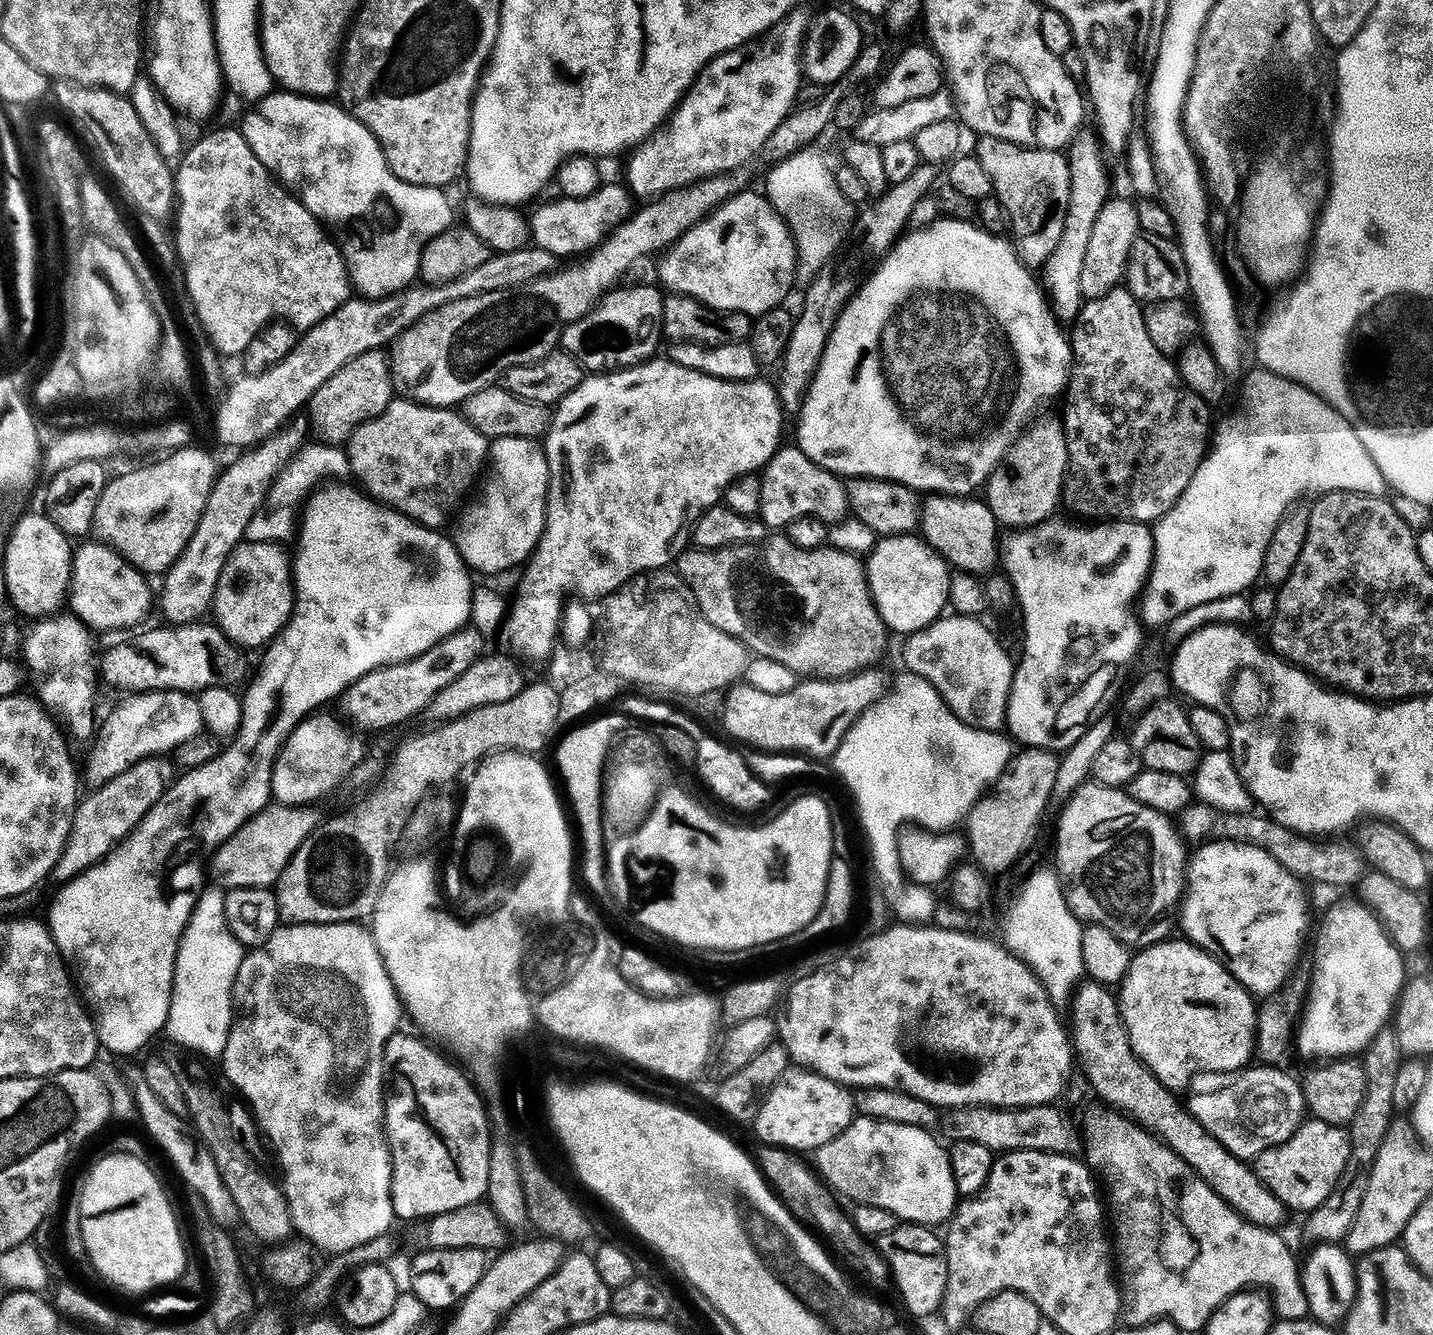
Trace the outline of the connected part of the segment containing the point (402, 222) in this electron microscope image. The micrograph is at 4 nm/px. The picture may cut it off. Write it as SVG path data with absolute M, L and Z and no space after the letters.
M276 90L253 108L256 109L242 123L250 150L258 154L258 162L262 162L268 172L295 194L316 220L338 237L353 289L369 300L383 300L413 287L420 276L425 246L453 227L449 193L399 180L390 170L378 138L374 138L374 134L370 134L370 130L366 130L366 126L362 126L362 122L358 122L358 118L351 116L339 103Z

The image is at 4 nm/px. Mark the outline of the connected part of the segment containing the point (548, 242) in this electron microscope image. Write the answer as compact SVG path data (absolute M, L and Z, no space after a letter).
M605 183L600 191L595 192L590 198L581 200L556 198L553 204L538 209L536 217L531 217L530 220L535 247L549 251L559 258L566 256L580 258L599 248L609 236L634 216L633 193L623 183L621 184Z

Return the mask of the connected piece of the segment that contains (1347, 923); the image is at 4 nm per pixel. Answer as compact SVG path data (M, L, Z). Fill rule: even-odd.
M1359 902L1336 904L1324 916L1320 937L1316 940L1316 969L1312 972L1312 989L1308 992L1308 1005L1299 1017L1294 1048L1312 1062L1331 1062L1352 1058L1363 1053L1376 1041L1376 1035L1389 1027L1404 990L1404 960L1401 949L1392 942L1384 925L1368 908Z

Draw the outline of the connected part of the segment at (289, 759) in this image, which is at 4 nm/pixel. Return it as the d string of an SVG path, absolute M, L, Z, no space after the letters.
M313 714L304 723L298 725L285 742L276 766L272 769L272 795L275 803L293 806L312 806L332 791L344 774L344 732L336 725L335 720L324 714Z

